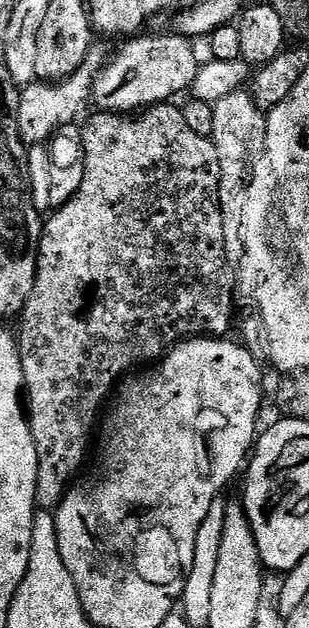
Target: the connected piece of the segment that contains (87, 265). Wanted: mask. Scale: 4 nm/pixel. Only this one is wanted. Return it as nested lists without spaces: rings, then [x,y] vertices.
[[[176,103],[153,105],[135,115],[103,111],[96,111],[93,114],[93,117],[85,123],[84,135],[82,134],[83,181],[77,193],[72,195],[63,206],[57,208],[49,221],[47,218],[43,222],[36,254],[34,291],[26,303],[22,320],[19,322],[21,325],[20,333],[18,332],[18,348],[20,366],[24,371],[28,426],[36,449],[40,452],[36,480],[36,508],[40,511],[55,510],[60,500],[68,494],[70,486],[77,480],[76,472],[84,461],[84,448],[92,437],[92,428],[95,425],[97,428],[98,418],[105,408],[104,400],[113,396],[114,390],[125,375],[159,362],[173,345],[178,345],[181,341],[194,337],[223,338],[227,334],[224,332],[232,325],[234,277],[232,273],[228,274],[230,252],[224,241],[222,211],[219,207],[219,159],[211,136],[199,133],[196,137],[184,137],[184,133],[180,133],[180,117],[184,114],[184,110],[179,104],[176,106]]]

